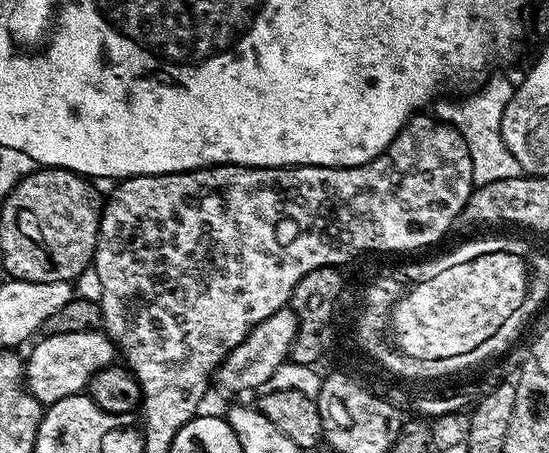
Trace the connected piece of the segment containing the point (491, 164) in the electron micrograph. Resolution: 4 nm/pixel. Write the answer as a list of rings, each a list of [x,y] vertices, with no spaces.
[[[496,76],[481,92],[466,97],[461,104],[456,100],[448,100],[434,109],[439,119],[457,128],[462,134],[472,163],[473,185],[489,184],[498,182],[502,178],[514,178],[521,175],[520,164],[514,158],[514,154],[510,154],[510,150],[504,145],[504,139],[500,133],[502,114],[513,95],[514,84]]]

